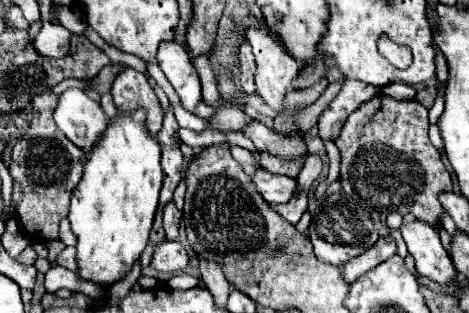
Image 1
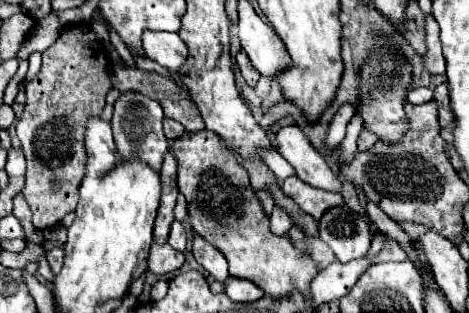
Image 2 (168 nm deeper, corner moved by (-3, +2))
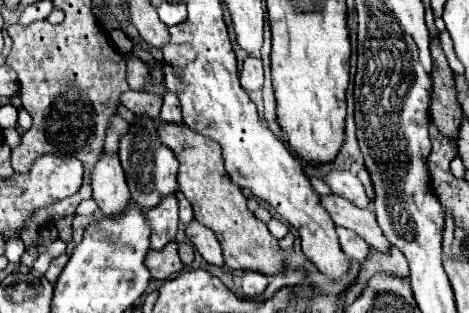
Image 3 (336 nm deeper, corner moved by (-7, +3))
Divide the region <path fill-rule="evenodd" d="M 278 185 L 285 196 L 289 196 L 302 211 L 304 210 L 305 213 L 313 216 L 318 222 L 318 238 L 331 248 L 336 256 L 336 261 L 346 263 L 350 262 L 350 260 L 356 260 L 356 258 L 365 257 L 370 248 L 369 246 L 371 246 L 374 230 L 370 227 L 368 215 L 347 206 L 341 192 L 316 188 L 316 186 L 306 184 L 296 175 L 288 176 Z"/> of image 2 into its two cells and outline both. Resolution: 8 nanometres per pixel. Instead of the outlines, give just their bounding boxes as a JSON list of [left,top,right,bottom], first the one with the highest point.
[[278,175,344,221],[317,203,374,263]]

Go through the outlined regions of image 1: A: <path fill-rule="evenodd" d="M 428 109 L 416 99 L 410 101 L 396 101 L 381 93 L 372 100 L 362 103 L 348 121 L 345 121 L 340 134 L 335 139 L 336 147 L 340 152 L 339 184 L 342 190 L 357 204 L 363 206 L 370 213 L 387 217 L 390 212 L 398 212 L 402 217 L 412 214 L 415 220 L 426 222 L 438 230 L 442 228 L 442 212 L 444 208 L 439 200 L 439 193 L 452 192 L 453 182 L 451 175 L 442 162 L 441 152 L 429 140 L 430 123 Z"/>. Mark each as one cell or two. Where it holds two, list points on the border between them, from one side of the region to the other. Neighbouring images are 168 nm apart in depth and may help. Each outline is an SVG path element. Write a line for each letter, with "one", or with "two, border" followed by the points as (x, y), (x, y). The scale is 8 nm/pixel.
A: one

